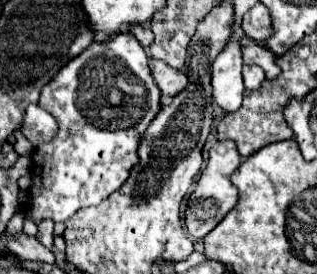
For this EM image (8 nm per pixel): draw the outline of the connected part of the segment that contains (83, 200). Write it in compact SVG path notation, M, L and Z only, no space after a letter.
M117 33L109 41L93 41L81 55L69 61L43 89L39 107L49 111L57 121L57 137L49 143L35 147L33 161L33 187L31 187L31 211L33 221L53 219L67 221L81 207L91 207L107 199L113 191L129 179L129 173L139 165L139 141L153 117L161 109L161 89L153 81L149 69L149 57L133 33Z

